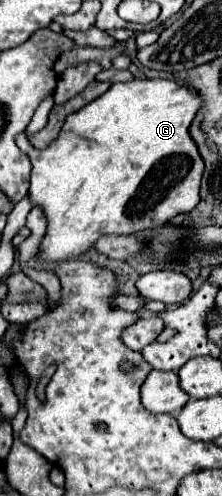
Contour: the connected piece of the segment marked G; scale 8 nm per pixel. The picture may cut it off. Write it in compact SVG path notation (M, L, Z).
M131 80L125 84L111 84L111 88L97 100L71 114L65 120L57 142L45 150L34 148L25 131L18 134L16 143L33 164L29 188L31 202L43 206L49 222L41 242L41 258L47 262L67 260L89 250L101 234L135 234L137 230L171 222L181 212L191 212L199 202L203 158L189 134L189 126L201 104L203 96L175 80Z

